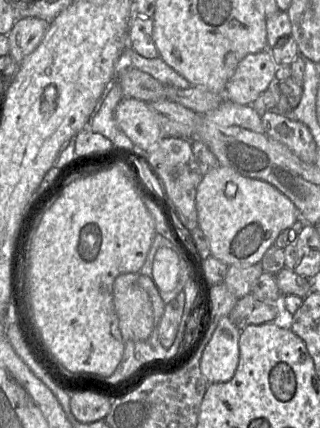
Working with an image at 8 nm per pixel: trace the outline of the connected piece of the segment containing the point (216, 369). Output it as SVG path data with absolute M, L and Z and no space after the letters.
M229 316L220 319L200 360L201 372L209 384L233 378L239 363L240 333Z

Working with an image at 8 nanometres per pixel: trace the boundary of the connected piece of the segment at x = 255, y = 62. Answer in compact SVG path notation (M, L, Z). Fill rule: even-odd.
M271 50L246 55L226 86L226 99L240 105L252 105L276 80L276 70Z

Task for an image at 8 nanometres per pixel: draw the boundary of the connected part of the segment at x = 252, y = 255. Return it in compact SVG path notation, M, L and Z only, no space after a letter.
M223 165L203 176L197 188L196 209L198 226L208 240L211 255L227 265L261 263L279 234L300 219L293 202L276 187Z

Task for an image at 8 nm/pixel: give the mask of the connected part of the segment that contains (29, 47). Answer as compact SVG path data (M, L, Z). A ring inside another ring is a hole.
M36 17L18 18L8 33L9 55L20 64L42 41L50 23Z

